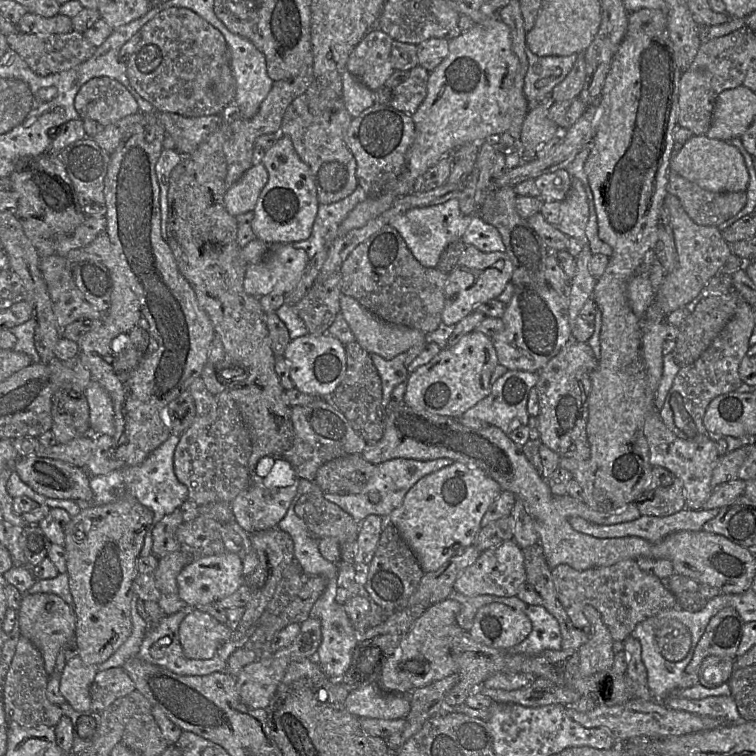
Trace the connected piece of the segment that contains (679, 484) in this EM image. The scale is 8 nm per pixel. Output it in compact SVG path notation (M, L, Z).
M674 477L671 485L645 490L634 502L641 515L664 517L674 514L686 508L683 482Z

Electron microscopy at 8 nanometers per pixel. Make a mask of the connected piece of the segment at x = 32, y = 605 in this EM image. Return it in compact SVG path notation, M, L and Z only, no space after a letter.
M25 593L17 610L17 618L20 634L40 651L45 671L48 675L52 674L57 654L74 637L76 619L73 608L53 593Z

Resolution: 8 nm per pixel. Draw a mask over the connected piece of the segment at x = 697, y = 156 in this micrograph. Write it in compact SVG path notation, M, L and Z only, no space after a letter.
M692 136L672 156L669 171L677 173L699 187L715 192L746 192L749 173L741 152L727 141Z

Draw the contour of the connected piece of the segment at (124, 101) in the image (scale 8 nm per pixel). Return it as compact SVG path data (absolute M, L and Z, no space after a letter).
M95 77L78 91L74 107L80 119L91 119L103 126L138 113L139 105L131 92L119 81Z

